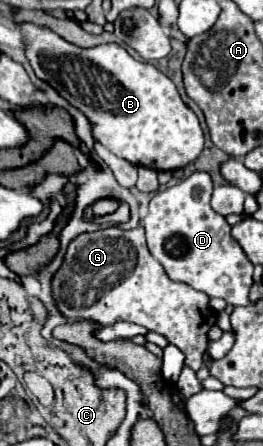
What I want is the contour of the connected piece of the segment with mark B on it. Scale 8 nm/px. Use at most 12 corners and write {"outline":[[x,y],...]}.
{"outline":[[19,23],[35,75],[113,155],[175,171],[203,151],[173,81],[117,43]]}

